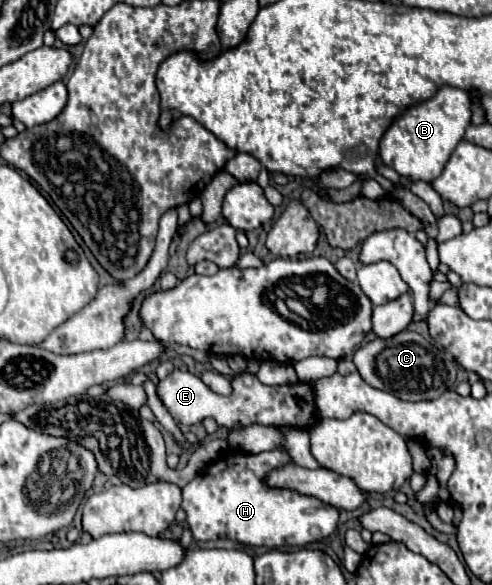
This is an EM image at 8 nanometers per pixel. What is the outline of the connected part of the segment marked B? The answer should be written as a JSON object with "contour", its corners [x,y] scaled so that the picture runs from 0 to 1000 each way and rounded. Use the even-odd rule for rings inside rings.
{"contour":[[[904,144],[880,161],[880,168],[831,181],[819,195],[811,195],[799,205],[799,212],[783,222],[770,243],[774,274],[787,284],[799,284],[815,301],[876,311],[896,297],[900,284],[909,280],[917,260],[941,236],[953,212],[957,212],[957,171],[949,157]]]}

